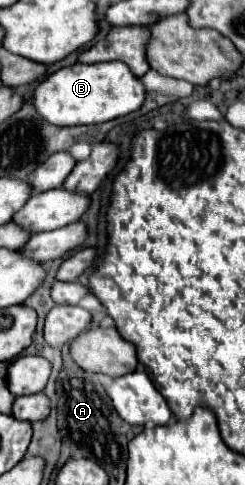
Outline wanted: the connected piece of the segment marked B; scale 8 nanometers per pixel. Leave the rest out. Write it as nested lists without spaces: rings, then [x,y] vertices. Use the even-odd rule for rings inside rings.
[[[121,61],[109,63],[75,63],[51,73],[41,81],[33,91],[33,107],[43,121],[57,127],[73,125],[95,125],[105,123],[115,117],[123,117],[131,111],[137,111],[143,105],[145,87],[131,73],[131,69]]]

